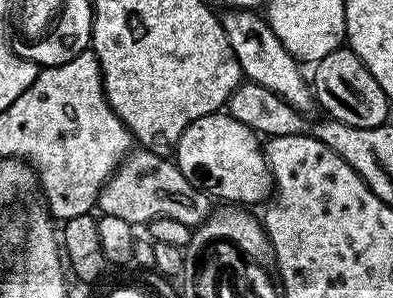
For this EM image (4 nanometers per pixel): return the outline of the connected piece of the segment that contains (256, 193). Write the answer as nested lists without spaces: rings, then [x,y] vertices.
[[[227,113],[207,114],[204,118],[194,120],[182,132],[174,153],[175,164],[186,180],[190,180],[192,186],[210,192],[213,199],[260,202],[264,193],[270,190],[270,171],[261,139]]]

